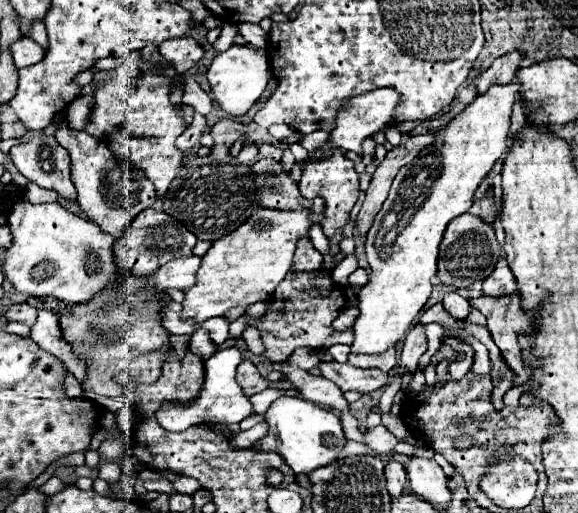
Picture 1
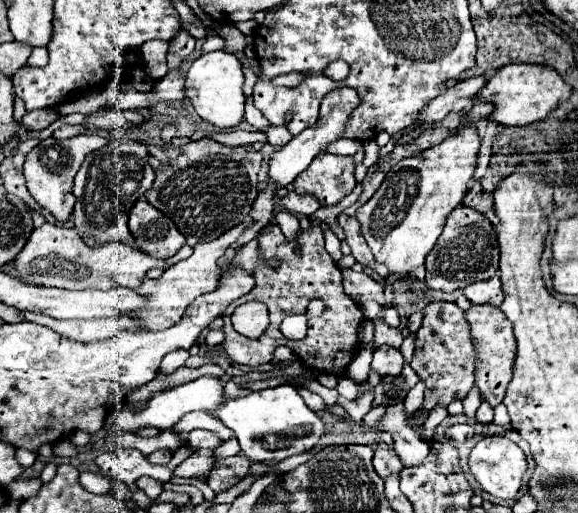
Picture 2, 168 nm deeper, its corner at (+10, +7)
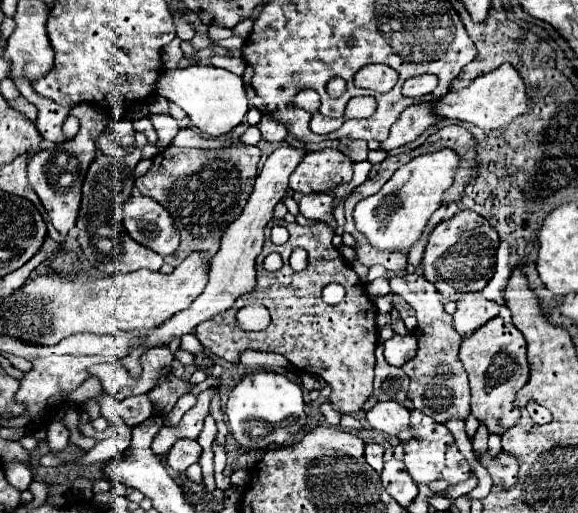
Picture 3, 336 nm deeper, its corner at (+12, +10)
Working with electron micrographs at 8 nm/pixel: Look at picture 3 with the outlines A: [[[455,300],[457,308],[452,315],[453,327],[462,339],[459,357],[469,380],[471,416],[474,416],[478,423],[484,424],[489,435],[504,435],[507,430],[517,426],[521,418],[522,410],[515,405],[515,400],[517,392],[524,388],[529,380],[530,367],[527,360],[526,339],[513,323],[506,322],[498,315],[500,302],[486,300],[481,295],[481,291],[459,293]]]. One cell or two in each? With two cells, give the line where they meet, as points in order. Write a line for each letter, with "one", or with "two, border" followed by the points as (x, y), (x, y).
A: two, border (498, 316), (492, 317), (462, 339)

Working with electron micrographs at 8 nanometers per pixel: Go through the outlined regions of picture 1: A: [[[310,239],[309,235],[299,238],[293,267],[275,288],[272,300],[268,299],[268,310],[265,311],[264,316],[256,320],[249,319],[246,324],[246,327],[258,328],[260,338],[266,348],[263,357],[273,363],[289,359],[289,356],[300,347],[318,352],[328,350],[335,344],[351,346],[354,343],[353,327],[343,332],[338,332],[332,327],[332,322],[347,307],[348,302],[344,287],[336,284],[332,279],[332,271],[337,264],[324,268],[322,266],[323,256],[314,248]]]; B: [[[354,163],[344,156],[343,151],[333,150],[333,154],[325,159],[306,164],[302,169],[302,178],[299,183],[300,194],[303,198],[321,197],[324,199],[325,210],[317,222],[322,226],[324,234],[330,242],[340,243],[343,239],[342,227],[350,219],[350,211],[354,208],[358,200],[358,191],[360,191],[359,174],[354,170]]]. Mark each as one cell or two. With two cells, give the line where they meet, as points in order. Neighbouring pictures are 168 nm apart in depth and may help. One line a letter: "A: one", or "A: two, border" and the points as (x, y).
A: two, border (294, 266), (296, 270), (300, 271), (322, 267)
B: one

